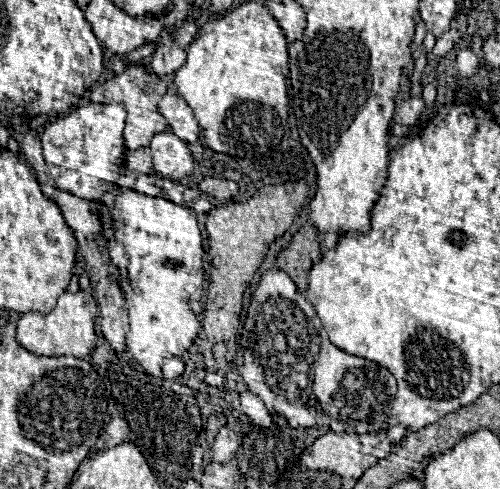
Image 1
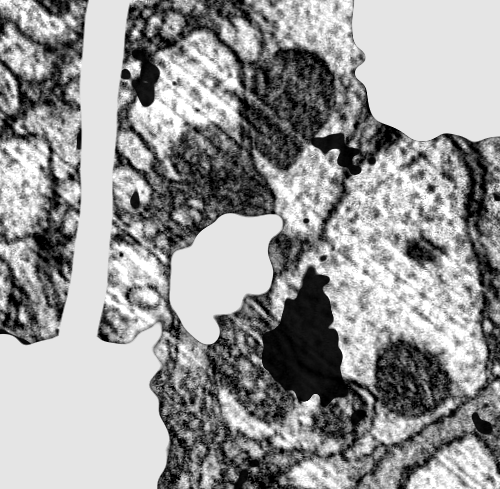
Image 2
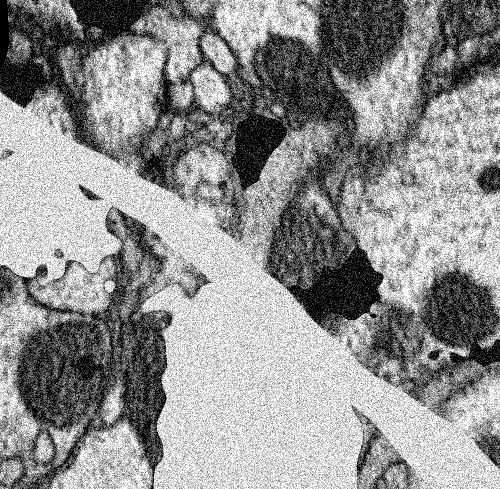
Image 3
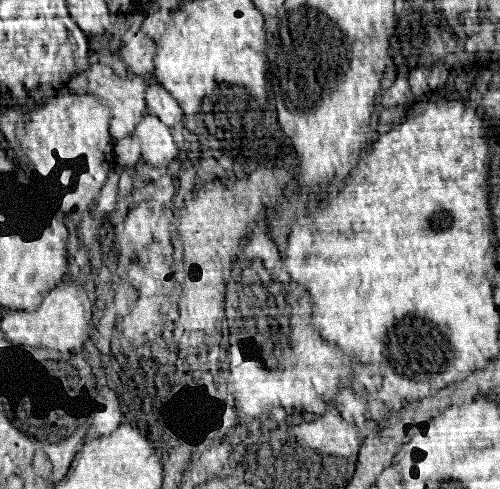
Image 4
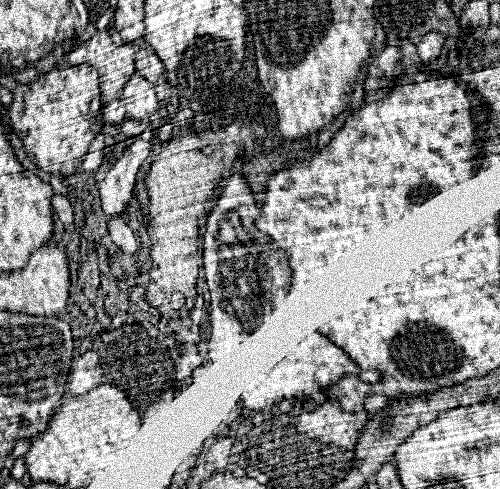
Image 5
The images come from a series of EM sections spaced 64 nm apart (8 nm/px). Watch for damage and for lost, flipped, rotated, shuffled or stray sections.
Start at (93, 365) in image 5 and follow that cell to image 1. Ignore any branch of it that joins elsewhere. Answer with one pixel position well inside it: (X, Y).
(118, 432)

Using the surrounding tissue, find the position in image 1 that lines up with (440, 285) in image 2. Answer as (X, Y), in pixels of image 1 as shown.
(466, 273)

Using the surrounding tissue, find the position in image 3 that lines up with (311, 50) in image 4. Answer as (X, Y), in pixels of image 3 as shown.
(363, 12)

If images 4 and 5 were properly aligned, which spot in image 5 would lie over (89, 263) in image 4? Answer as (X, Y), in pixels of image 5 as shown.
(73, 222)

